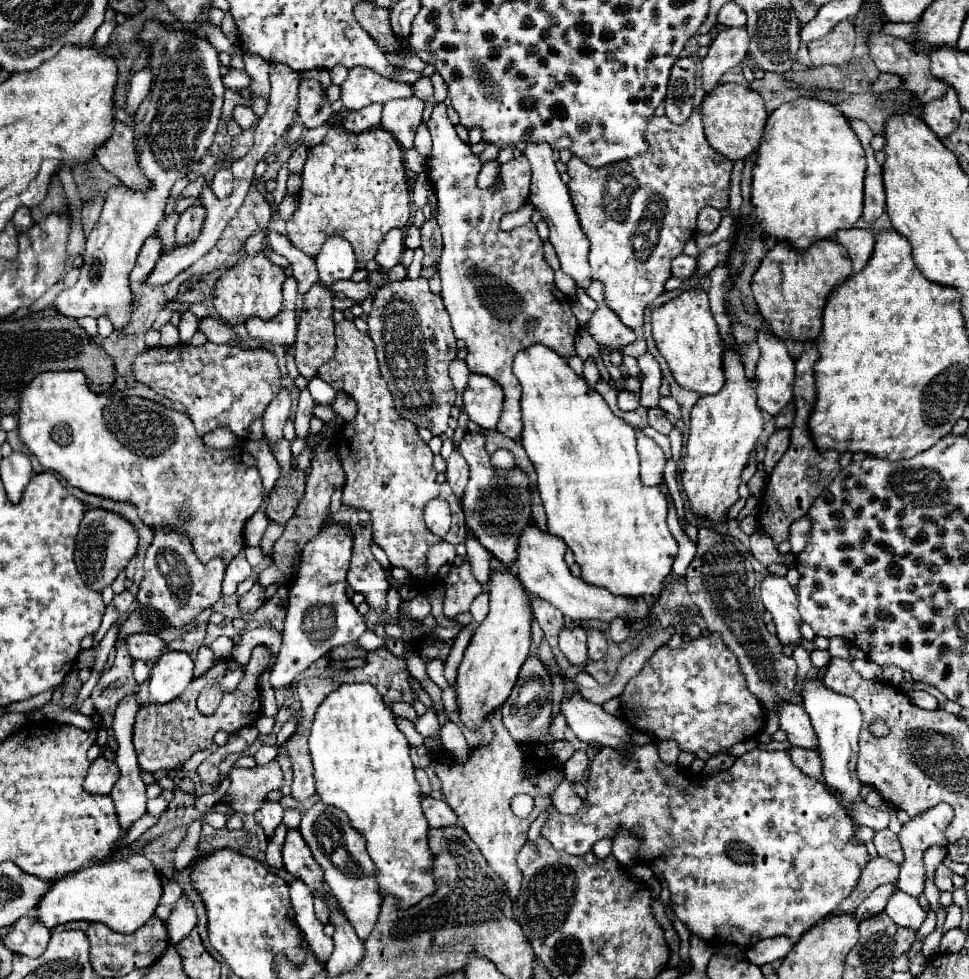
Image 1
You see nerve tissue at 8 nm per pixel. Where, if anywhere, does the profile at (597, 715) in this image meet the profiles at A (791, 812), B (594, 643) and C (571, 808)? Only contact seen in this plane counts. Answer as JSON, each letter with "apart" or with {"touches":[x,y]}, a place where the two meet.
{"A":{"touches":[618,751]},"B":"apart","C":"apart"}

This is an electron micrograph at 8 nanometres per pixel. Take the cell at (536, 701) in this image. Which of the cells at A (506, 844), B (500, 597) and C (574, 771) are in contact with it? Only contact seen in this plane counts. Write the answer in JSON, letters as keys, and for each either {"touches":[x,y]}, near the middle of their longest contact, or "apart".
{"A":{"touches":[507,729]},"B":{"touches":[515,681]},"C":"apart"}

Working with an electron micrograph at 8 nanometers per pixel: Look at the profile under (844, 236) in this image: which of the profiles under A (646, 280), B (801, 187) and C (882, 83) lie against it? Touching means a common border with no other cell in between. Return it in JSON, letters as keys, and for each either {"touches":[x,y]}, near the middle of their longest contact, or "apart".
{"A":"apart","B":{"touches":[841,229]},"C":"apart"}

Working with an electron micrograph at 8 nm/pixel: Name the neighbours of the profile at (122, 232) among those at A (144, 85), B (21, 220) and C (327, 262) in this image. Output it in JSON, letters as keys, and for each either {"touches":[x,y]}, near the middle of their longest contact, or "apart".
{"A":{"touches":[150,88]},"B":"apart","C":"apart"}

